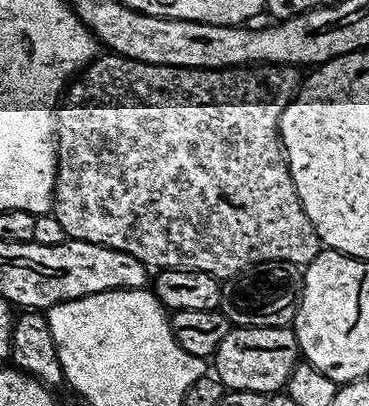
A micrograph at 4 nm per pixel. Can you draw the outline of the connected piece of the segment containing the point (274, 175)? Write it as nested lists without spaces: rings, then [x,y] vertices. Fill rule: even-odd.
[[[103,52],[96,62],[95,59],[88,61],[81,71],[81,76],[76,77],[66,87],[58,103],[59,111],[56,109],[53,114],[57,159],[53,215],[63,227],[66,237],[85,240],[89,244],[101,244],[105,248],[117,248],[117,252],[129,252],[129,256],[137,256],[137,260],[156,271],[196,270],[220,280],[233,278],[242,270],[249,270],[260,262],[291,262],[297,267],[306,267],[307,263],[319,255],[321,243],[311,218],[305,216],[301,196],[297,196],[293,176],[287,167],[283,143],[279,141],[281,112],[285,112],[285,108],[295,96],[299,82],[297,74],[298,71],[294,67],[286,64],[256,64],[225,70],[154,66],[110,52]]]

